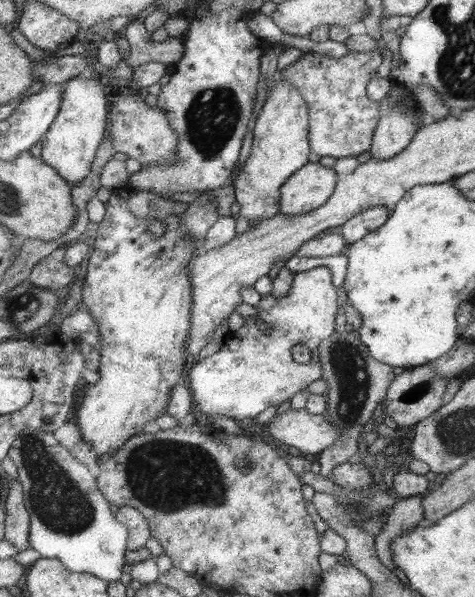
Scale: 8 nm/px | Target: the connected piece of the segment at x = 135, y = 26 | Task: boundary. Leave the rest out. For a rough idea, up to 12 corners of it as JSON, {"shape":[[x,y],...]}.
{"shape":[[142,17],[127,24],[127,63],[174,66],[184,37],[153,40]]}

